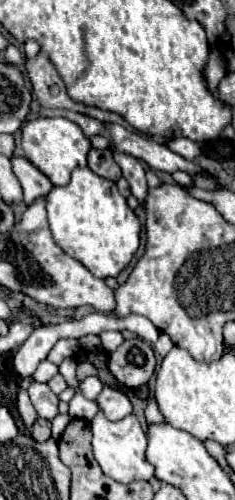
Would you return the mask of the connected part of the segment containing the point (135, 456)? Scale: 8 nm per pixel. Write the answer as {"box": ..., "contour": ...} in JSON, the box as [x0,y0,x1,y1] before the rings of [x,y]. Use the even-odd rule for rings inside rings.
{"box":[89,412,155,484],"contour":[[[97,412],[97,416],[89,424],[91,424],[91,432],[93,432],[91,444],[93,444],[95,460],[99,462],[101,470],[109,478],[113,478],[115,482],[121,482],[121,484],[131,484],[135,480],[149,482],[155,476],[155,468],[145,460],[145,432],[133,414],[125,416],[123,420],[111,422],[105,418],[103,412]]]}

